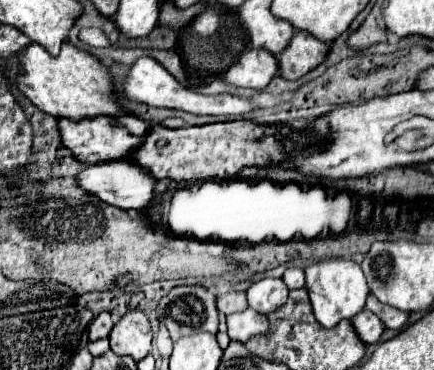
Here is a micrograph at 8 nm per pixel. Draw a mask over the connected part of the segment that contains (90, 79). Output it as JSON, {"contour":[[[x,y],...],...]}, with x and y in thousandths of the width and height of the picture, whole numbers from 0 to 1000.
{"contour":[[[161,114],[143,119],[138,151],[115,151],[97,124],[69,119],[55,141],[41,146],[51,189],[41,205],[41,238],[106,308],[124,319],[194,324],[221,314],[276,314],[290,297],[263,259],[258,200],[253,189],[212,146],[198,146],[166,124]]]}

